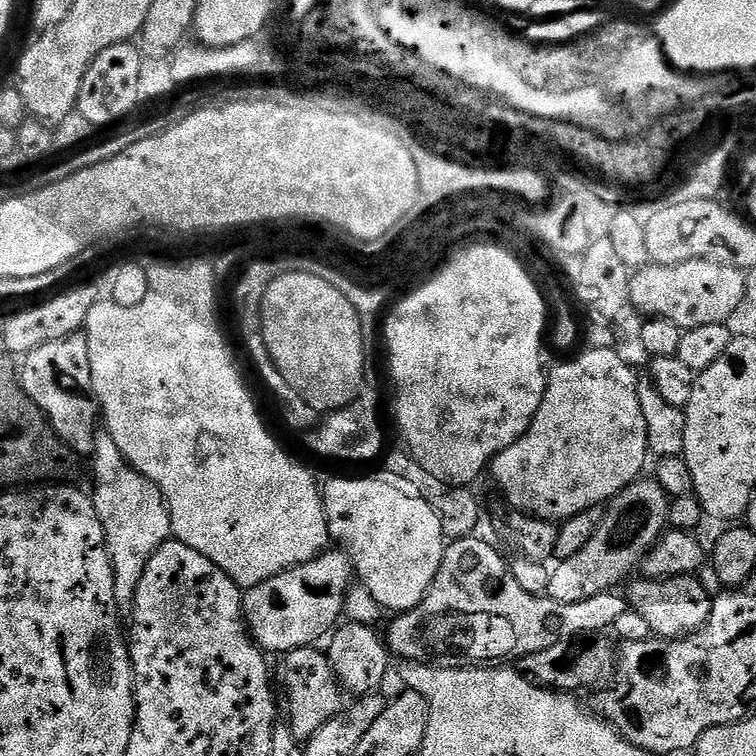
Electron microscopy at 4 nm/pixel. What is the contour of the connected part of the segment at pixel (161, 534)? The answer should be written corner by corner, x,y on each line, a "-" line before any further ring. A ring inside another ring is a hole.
106,430
97,431
95,450
91,454
90,462
93,462
92,468
96,478
96,485
90,488
90,495
94,510
98,510
98,518
102,522
104,545
108,547
108,557
114,570
116,602
117,605
128,606
136,597
138,582
142,582
142,574
146,574
146,562
150,562
152,555
172,536
170,510
166,506
162,490
158,490
158,486
154,486
150,478
146,478
141,472
134,470
134,466
130,466
130,462
124,457
122,450
118,450
114,438
110,438

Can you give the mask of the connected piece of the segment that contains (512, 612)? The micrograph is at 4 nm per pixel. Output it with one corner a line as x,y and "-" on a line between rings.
479,535
463,536
460,540
451,541
444,549
444,557
442,558
442,566
436,575
436,581
432,583
427,595
424,596
422,602
417,608
412,608
409,612
399,613
395,617
396,620
388,628
388,636
386,632
386,645
389,653
393,657
401,656
401,661
415,662
417,664
434,664
437,666
452,666
460,662
467,662
472,666
484,666
489,662
508,662
511,656
523,658
525,656
533,656
542,650
550,650
550,646
558,646
559,644
567,644
575,641
577,638
588,638
592,632
608,632
614,622
618,622
618,618
622,618
622,614
626,611
626,600
623,595
617,594
615,591
603,592
594,598
588,598
586,602
570,602
563,604
557,600
551,600
546,594
542,596
531,596
526,594
526,590
522,590
522,586
518,586
518,578
514,578
509,561
504,561
500,557
500,552
492,544
487,544
484,540
479,540

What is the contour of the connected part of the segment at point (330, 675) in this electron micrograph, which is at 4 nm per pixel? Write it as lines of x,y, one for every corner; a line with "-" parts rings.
319,647
299,648
293,652
283,653
284,665
280,668
280,680
284,683
284,696
288,699
287,727
291,728
297,741
306,742
326,722
333,720
345,707
346,693
327,655
319,652

